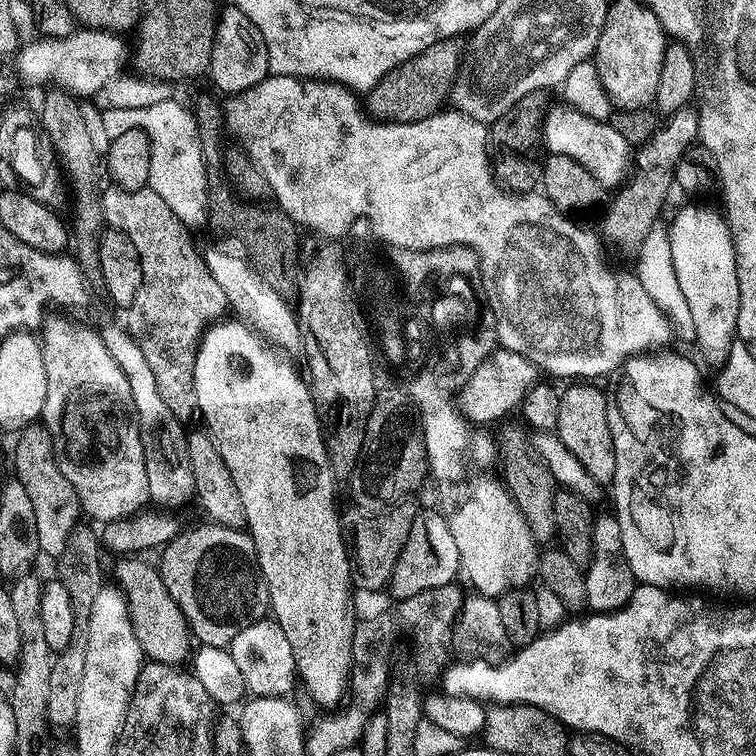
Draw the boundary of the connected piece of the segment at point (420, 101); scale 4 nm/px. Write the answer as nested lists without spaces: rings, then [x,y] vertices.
[[[463,35],[451,36],[434,42],[414,58],[402,62],[392,72],[388,72],[367,93],[366,106],[373,117],[394,123],[414,123],[441,111],[449,103],[456,87],[456,81],[466,60],[466,40]]]

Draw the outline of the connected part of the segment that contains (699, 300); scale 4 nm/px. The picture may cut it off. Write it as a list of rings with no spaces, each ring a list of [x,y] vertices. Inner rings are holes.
[[[688,204],[672,220],[670,227],[672,266],[690,306],[694,340],[700,343],[710,363],[720,366],[731,357],[738,326],[738,266],[736,246],[727,219],[712,208]]]

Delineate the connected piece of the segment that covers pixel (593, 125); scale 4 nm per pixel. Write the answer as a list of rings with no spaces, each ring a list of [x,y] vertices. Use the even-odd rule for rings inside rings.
[[[567,102],[559,103],[554,106],[552,104],[544,113],[543,147],[553,156],[574,158],[574,162],[586,166],[586,170],[590,170],[594,174],[594,178],[598,178],[598,182],[603,188],[615,189],[626,176],[626,164],[624,168],[626,145],[622,134],[618,134],[618,130],[614,130],[614,126],[609,121],[595,120]]]

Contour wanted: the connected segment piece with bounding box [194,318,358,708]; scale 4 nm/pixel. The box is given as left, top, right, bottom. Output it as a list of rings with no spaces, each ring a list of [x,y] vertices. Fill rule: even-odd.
[[[240,318],[221,319],[207,325],[200,339],[199,348],[196,351],[194,362],[194,391],[197,395],[197,408],[199,419],[204,419],[203,427],[206,429],[213,442],[216,444],[218,454],[222,454],[222,462],[226,462],[226,470],[230,470],[230,478],[234,478],[234,486],[238,486],[238,495],[242,498],[246,530],[250,532],[250,538],[254,546],[256,562],[260,568],[262,578],[268,590],[268,604],[273,619],[282,628],[283,634],[289,639],[290,648],[294,653],[297,675],[301,681],[306,682],[306,688],[313,700],[321,708],[332,708],[341,703],[345,697],[348,685],[349,671],[352,668],[353,631],[356,629],[358,620],[352,610],[352,592],[354,588],[351,583],[351,557],[344,537],[340,518],[336,510],[336,487],[338,481],[332,474],[328,447],[324,444],[324,430],[320,426],[320,416],[316,413],[316,407],[312,401],[312,389],[308,387],[307,379],[298,369],[292,365],[292,360],[280,348],[267,344],[265,337],[251,323]],[[272,460],[292,460],[292,472],[288,472],[288,464],[272,464]],[[317,460],[316,464],[296,464],[297,461]]]

